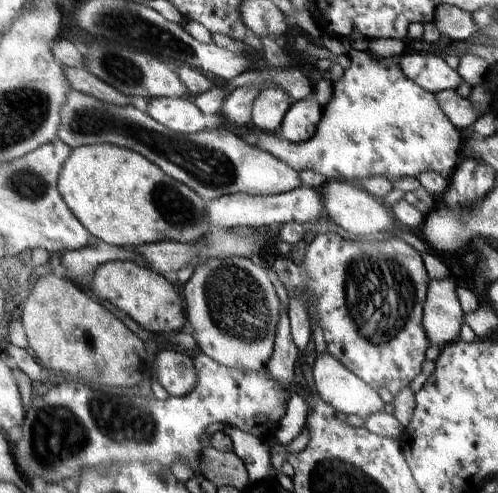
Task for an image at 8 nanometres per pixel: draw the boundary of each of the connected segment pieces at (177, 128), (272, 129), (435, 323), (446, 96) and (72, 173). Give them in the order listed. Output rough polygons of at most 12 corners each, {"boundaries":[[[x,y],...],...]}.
{"boundaries":[[[152,98],[146,115],[176,133],[205,131],[187,98]],[[277,86],[252,104],[251,121],[278,134],[292,102]],[[454,274],[429,280],[422,328],[430,347],[459,340],[465,313]],[[455,90],[434,98],[460,132],[482,115]],[[116,144],[72,148],[57,190],[105,244],[194,244],[206,201]]]}

